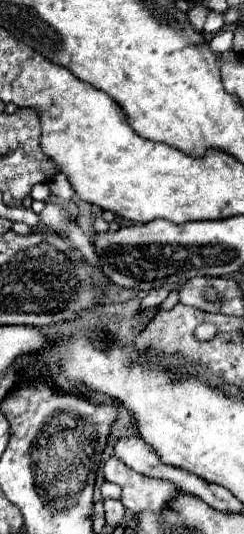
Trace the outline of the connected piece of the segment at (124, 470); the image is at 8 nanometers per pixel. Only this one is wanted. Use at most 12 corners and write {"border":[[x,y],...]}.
{"border":[[114,457],[104,479],[122,489],[132,517],[162,513],[180,495],[170,481],[140,475]]}

